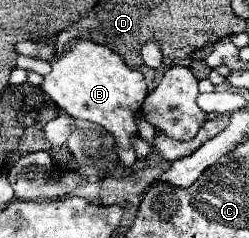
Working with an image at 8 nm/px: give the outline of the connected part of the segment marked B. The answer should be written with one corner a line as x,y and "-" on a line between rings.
74,40
70,50
60,58
54,54
52,72
44,78
42,90
70,116
90,120
100,124
116,140
118,162
130,168
136,162
136,152
132,146
132,136
138,134
136,112
142,110
142,102
148,94
146,80
142,72
128,68
124,60
106,46
98,46
86,40

